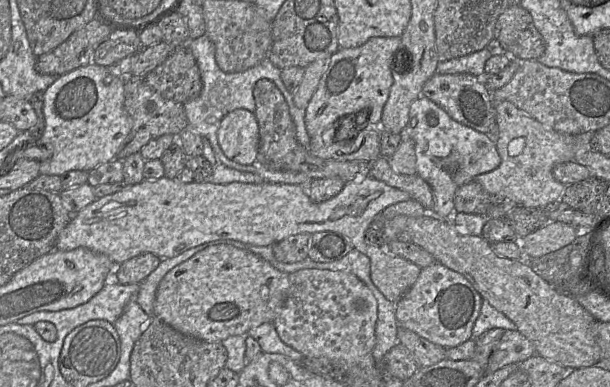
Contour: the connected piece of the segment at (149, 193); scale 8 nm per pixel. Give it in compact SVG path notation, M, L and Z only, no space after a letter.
M372 176L346 183L336 196L319 203L313 202L306 188L298 184L271 182L258 184L192 182L185 184L176 178L163 177L125 186L121 191L98 198L78 213L73 214L71 221L59 233L55 249L69 251L78 247L86 247L108 256L115 264L121 264L144 253L153 253L161 259L168 259L190 248L215 240L231 239L266 246L298 233L335 231L347 236L354 249L369 257L372 282L388 300L396 303L416 282L422 268L388 252L384 247L367 243L364 236L371 223L386 207L409 199L410 195L407 192L391 187Z

